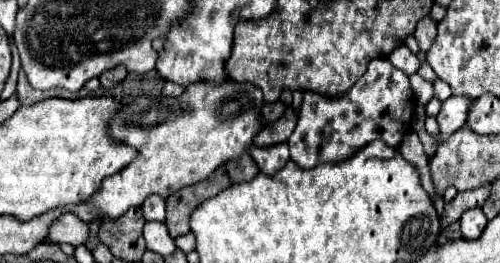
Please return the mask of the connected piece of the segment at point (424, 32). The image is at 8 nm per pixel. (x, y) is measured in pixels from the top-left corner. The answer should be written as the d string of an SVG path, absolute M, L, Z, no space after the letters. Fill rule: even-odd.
M424 16L418 26L416 26L416 32L414 32L414 38L418 40L418 46L422 52L428 52L434 38L436 38L436 22L430 18L430 16Z

